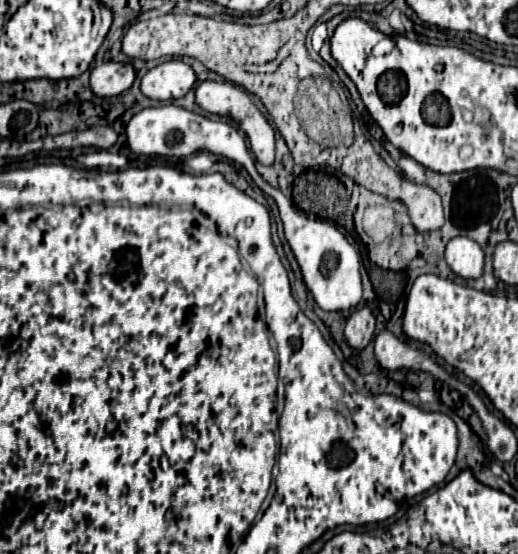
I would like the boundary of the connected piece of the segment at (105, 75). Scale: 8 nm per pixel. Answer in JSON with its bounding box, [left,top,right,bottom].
[91,61,135,97]

